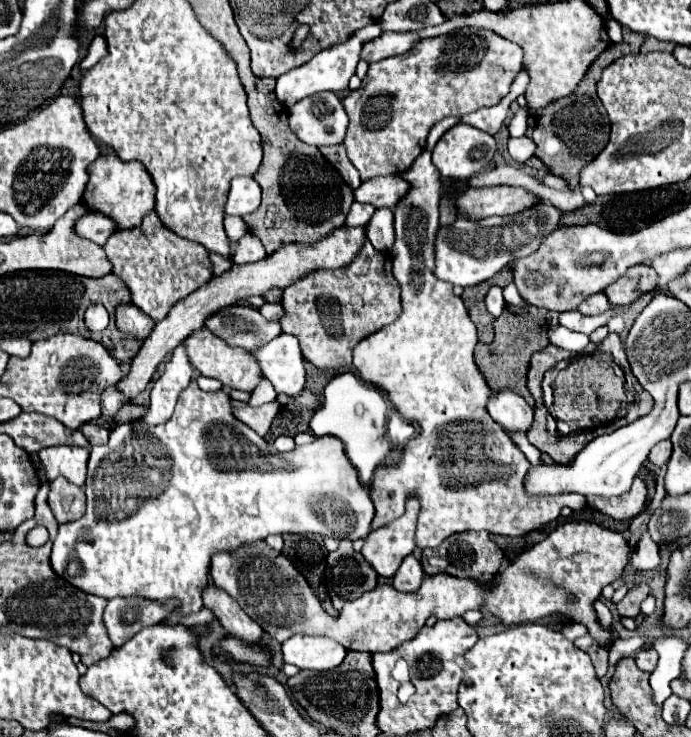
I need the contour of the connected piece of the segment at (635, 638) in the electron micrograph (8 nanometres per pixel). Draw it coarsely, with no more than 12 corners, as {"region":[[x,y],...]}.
{"region":[[634,634],[617,639],[609,651],[608,663],[634,657],[646,644],[647,637]]}

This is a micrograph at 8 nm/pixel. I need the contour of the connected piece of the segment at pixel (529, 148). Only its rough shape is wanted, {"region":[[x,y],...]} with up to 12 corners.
{"region":[[528,137],[510,138],[509,154],[520,163],[534,156],[536,144]]}

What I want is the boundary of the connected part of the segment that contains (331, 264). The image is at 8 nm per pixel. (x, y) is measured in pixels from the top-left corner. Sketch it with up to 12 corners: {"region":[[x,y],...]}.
{"region":[[339,227],[281,245],[177,301],[117,387],[129,401],[157,365],[223,305],[347,267],[367,241]]}

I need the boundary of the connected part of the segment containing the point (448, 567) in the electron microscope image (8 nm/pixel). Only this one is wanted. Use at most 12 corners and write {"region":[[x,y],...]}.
{"region":[[487,531],[449,535],[423,549],[427,575],[489,577],[503,551]]}

